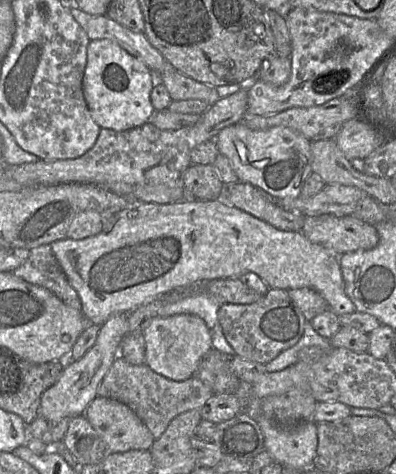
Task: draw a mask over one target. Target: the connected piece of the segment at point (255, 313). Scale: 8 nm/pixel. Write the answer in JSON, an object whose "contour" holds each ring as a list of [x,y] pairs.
{"contour":[[[269,288],[268,292],[255,303],[221,304],[218,321],[226,340],[237,355],[265,365],[300,341],[306,319],[291,301],[286,290]]]}

